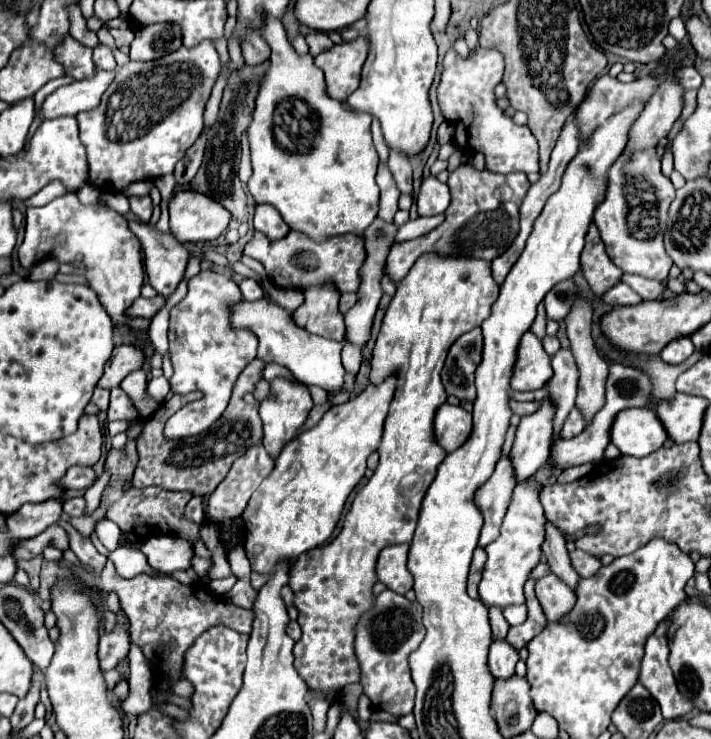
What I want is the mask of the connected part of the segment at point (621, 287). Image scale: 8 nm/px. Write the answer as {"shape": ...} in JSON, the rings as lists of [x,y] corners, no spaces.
{"shape":[[[618,283],[614,287],[610,287],[610,291],[606,291],[602,295],[602,301],[608,305],[636,305],[640,303],[640,295],[636,291],[632,291],[626,283]]]}

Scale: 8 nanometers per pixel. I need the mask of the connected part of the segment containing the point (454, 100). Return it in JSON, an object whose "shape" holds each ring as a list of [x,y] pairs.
{"shape":[[[478,47],[466,57],[460,57],[454,49],[448,49],[442,61],[442,79],[436,89],[444,121],[452,123],[454,131],[456,131],[456,123],[460,123],[466,129],[468,145],[474,151],[484,153],[490,171],[496,173],[540,171],[538,141],[528,131],[528,127],[516,125],[512,117],[508,117],[504,109],[496,105],[494,89],[496,85],[502,83],[502,77],[504,77],[504,59],[502,53],[498,53],[496,49]]]}

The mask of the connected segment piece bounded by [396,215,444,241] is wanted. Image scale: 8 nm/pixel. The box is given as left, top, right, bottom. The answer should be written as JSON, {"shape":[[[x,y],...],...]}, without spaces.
{"shape":[[[434,215],[434,217],[418,217],[416,221],[408,221],[398,229],[396,241],[406,241],[406,239],[416,239],[432,231],[444,221],[444,215]]]}

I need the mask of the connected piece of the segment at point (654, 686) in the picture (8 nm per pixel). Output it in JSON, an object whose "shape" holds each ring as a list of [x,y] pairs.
{"shape":[[[668,619],[662,621],[656,631],[646,641],[646,653],[642,659],[640,681],[660,703],[666,721],[678,719],[694,709],[690,699],[686,701],[678,691],[678,683],[668,665],[668,639],[666,639]]]}

